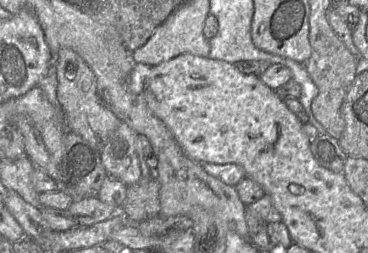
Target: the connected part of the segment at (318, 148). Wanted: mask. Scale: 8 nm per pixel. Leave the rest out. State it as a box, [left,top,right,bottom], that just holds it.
[310,133,347,174]

